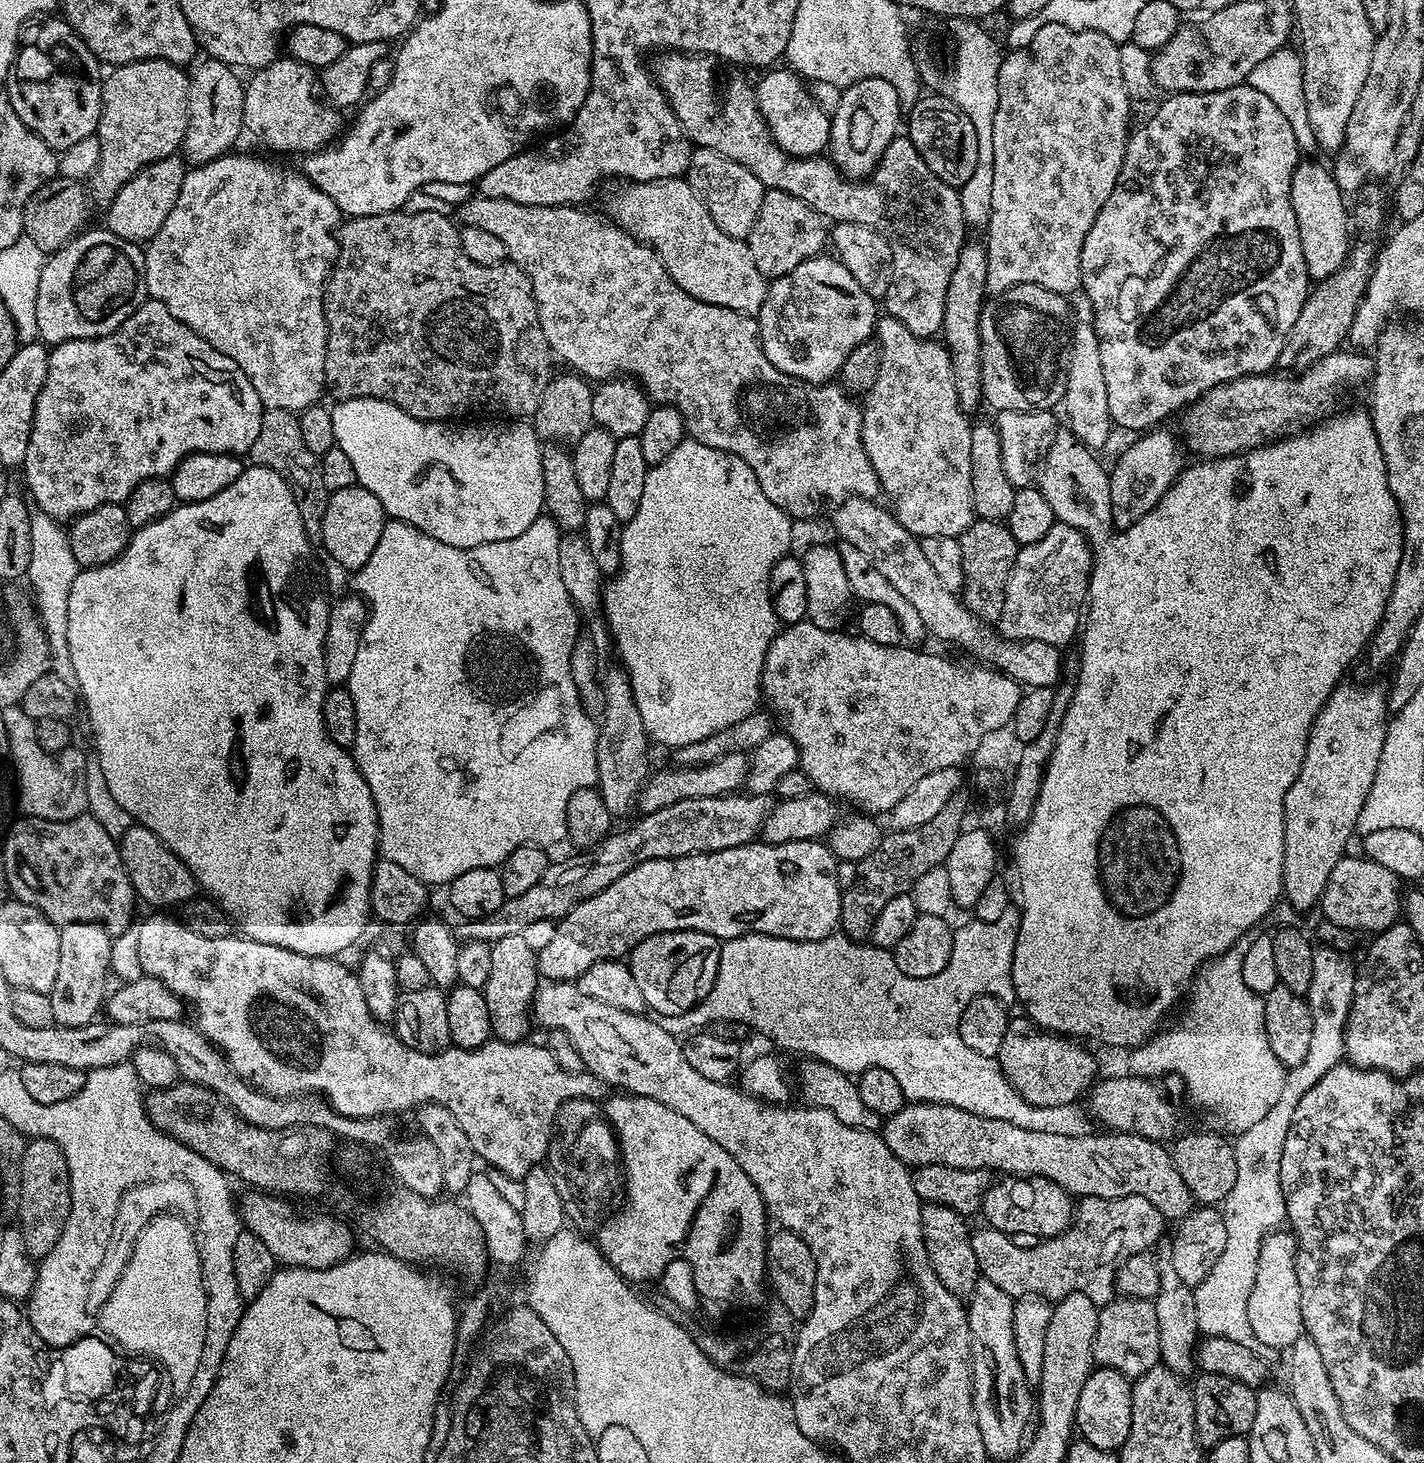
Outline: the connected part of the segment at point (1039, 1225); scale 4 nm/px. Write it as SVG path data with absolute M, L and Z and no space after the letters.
M1005 1175L1004 1180L989 1183L984 1192L982 1216L988 1219L987 1227L997 1232L1004 1232L1007 1236L1021 1238L1020 1236L1036 1236L1032 1238L1047 1238L1061 1236L1072 1224L1074 1215L1074 1200L1062 1186L1050 1182L1041 1176L1010 1176Z

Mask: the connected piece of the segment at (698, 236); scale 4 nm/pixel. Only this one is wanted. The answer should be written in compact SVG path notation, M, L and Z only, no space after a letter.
M687 179L625 183L609 202L608 212L607 215L625 232L660 255L662 266L666 266L670 278L674 278L686 294L698 298L703 304L722 306L726 310L745 314L760 311L769 281L758 274L754 254L750 254L747 243L718 230L714 218L710 218L706 206L688 185Z

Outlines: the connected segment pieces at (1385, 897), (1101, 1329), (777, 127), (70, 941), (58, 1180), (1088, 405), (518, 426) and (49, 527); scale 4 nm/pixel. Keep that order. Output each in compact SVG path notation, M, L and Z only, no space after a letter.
M1346 854L1334 866L1326 890L1320 895L1319 911L1324 911L1323 919L1327 923L1356 934L1385 932L1402 916L1402 880L1377 862L1360 854L1352 855Z
M1133 1296L1113 1298L1097 1314L1097 1333L1094 1334L1092 1359L1099 1367L1118 1370L1118 1374L1135 1381L1146 1370L1160 1363L1158 1314L1153 1301Z
M776 66L761 76L764 77L754 84L756 101L774 142L778 142L788 156L821 155L828 147L832 118L810 95L809 85L802 79L801 73L787 66Z
M66 924L60 928L60 941L58 942L58 974L54 986L47 993L50 998L50 1007L54 1009L56 1024L61 1028L70 1026L86 1026L101 1015L109 995L108 967L112 964L112 944L114 938L104 929L103 924Z
M32 1138L27 1141L21 1162L21 1200L18 1231L24 1240L28 1255L43 1258L54 1250L72 1209L68 1167L62 1150L53 1140Z
M1080 298L1074 304L1074 323L1070 328L1068 353L1068 373L1066 374L1066 394L1062 401L1064 416L1068 419L1067 431L1077 436L1087 448L1100 450L1111 438L1114 425L1110 418L1110 405L1106 398L1106 378L1102 374L1102 357L1098 351L1098 330L1093 326L1094 314L1090 302Z
M354 398L353 400L341 400L331 409L332 421L334 422L334 438L336 439L336 447L340 448L350 457L350 463L354 466L356 471L357 485L366 490L370 490L370 494L374 494L374 498L378 498L378 502L382 502L384 507L385 517L401 520L404 524L414 526L419 532L424 532L430 538L438 538L438 542L446 542L446 546L458 546L459 548L473 548L474 546L486 546L486 542L506 542L506 538L518 538L518 534L523 534L525 530L530 527L530 522L537 520L539 516L545 511L544 507L544 491L542 490L542 441L536 434L536 429L531 423L528 422L504 422L501 428L479 428L479 423L476 422L464 422L461 428L455 428L455 423L441 422L439 420L419 420L414 418L410 414L406 414L406 410L402 410L398 406L394 406L390 402L385 400L379 400L378 398Z
M33 509L30 520L30 566L27 568L26 582L32 588L34 611L46 634L49 669L62 682L75 685L74 664L70 659L69 643L66 639L66 606L70 589L80 571L74 552L70 550L67 531L63 525L40 509Z

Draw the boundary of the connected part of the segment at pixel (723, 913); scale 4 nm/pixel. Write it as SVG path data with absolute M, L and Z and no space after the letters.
M803 840L802 842L786 842L785 844L753 842L743 844L737 848L731 848L730 850L699 852L698 854L690 854L682 858L658 858L650 862L642 862L642 866L634 866L634 870L622 874L622 878L618 878L618 882L612 883L611 886L606 886L606 890L602 890L602 894L594 894L594 898L586 898L586 902L574 906L574 910L570 910L570 914L566 914L559 920L554 930L554 938L538 954L539 975L545 981L566 980L575 982L581 974L586 970L590 970L590 966L594 966L603 960L620 960L627 957L643 940L663 932L705 932L715 936L721 942L753 934L757 936L777 936L783 940L821 940L837 931L840 922L842 889L836 873L837 863L838 861L832 855L827 843L820 840Z

